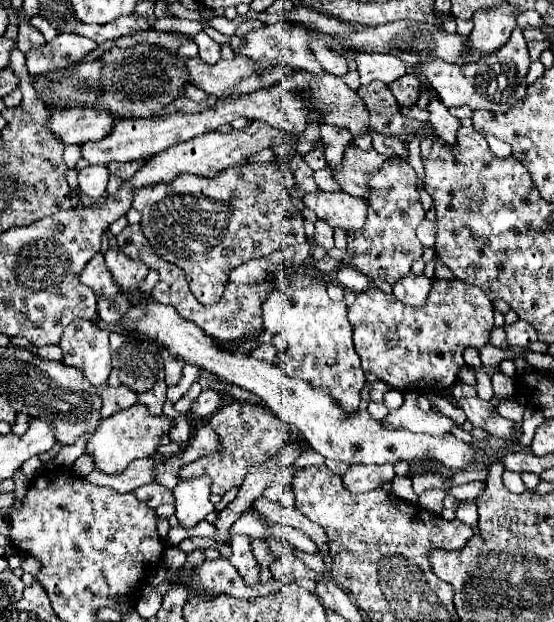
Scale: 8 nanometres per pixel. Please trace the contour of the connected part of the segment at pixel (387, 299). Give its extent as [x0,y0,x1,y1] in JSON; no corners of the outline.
[349,280,493,392]

